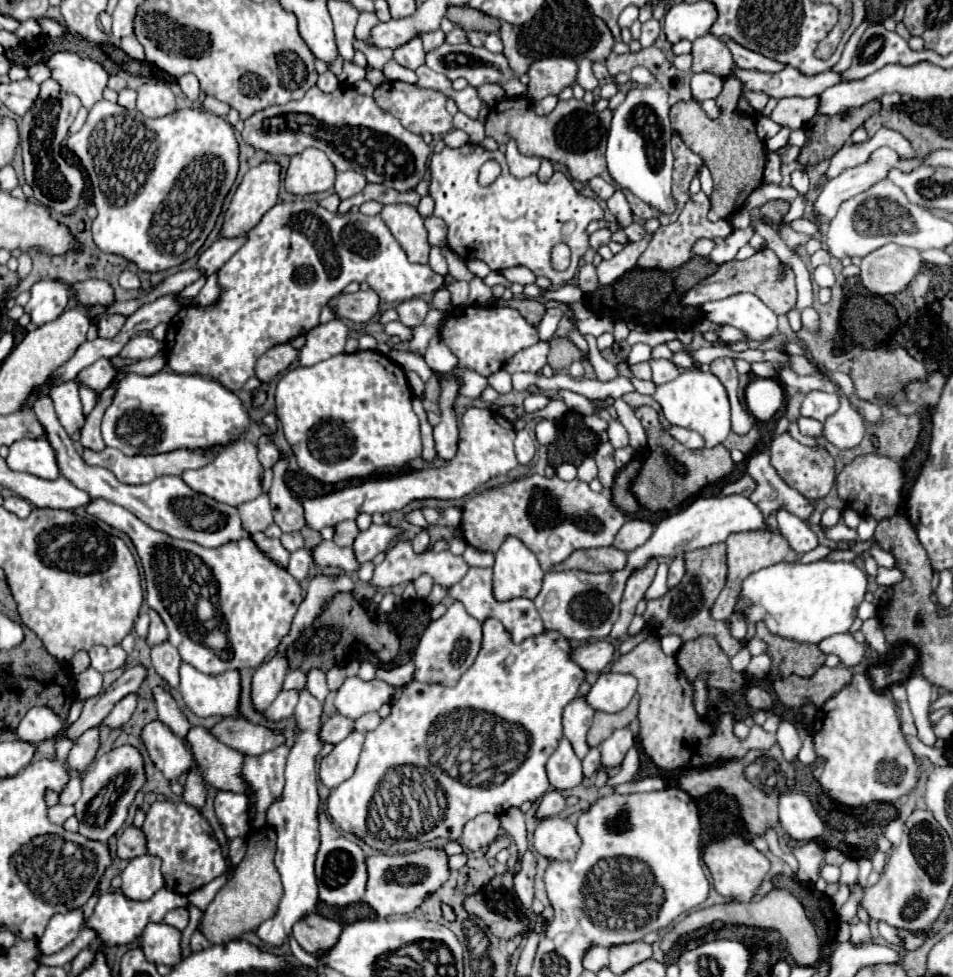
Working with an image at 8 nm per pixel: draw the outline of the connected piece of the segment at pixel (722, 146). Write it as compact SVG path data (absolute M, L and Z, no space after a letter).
M728 79L724 83L722 93L718 95L716 103L720 107L720 117L710 119L706 111L700 107L698 101L680 101L672 105L670 109L670 121L672 129L680 133L686 147L698 153L704 163L708 165L714 189L710 195L710 221L728 219L736 211L740 211L748 199L748 195L758 189L764 181L764 163L766 163L766 149L764 141L760 141L756 133L756 123L748 115L740 115L738 111L738 99L740 99L742 85L736 79Z

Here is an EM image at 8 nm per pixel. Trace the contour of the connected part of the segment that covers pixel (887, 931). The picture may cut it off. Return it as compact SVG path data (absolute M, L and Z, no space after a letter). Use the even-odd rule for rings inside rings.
M880 923L880 935L886 939L888 945L894 945L894 947L904 947L904 939L898 935L898 929L886 925L886 923Z

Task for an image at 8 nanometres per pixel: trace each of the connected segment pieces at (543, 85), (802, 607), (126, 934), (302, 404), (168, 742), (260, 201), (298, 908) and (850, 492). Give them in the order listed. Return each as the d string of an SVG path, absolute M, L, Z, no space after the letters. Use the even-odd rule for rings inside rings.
M546 57L530 65L528 99L540 101L546 95L558 95L564 87L574 85L578 65L568 57Z
M824 559L808 565L778 563L752 573L744 581L736 611L744 615L748 627L756 627L758 621L764 621L774 635L800 643L820 643L826 637L850 629L866 589L868 581L864 569L848 561Z
M168 887L160 889L148 901L132 901L122 891L110 891L110 893L100 895L98 905L96 905L96 909L94 909L94 913L92 913L90 921L88 921L88 927L98 931L104 945L126 945L126 943L132 943L132 941L136 941L140 937L146 923L162 921L168 911L180 909L180 907L186 907L186 905L188 905L188 897L180 895L180 893L174 893Z
M356 351L356 353L342 353L342 355L334 355L326 361L320 361L312 367L292 367L280 381L276 387L276 415L282 423L286 441L292 447L292 453L296 457L296 463L300 465L302 471L306 471L310 477L322 481L322 483L338 483L338 481L346 481L352 477L368 477L372 475L376 469L382 467L404 467L408 465L412 459L416 459L416 451L422 451L422 441L420 441L420 427L418 427L418 419L416 413L412 411L412 395L410 395L410 385L406 379L406 373L402 371L400 365L392 363L388 357L384 357L378 351Z
M154 719L144 725L140 739L154 767L162 771L166 779L176 779L188 773L192 765L192 757L188 749L184 747L184 743L168 729L168 725Z
M260 163L258 167L252 167L242 183L238 185L230 207L224 215L224 223L220 229L220 237L240 237L240 233L248 233L260 219L262 215L276 205L278 199L278 189L280 189L280 165L278 163Z
M300 691L300 701L294 709L296 723L300 731L306 735L298 735L286 763L286 785L284 793L268 807L266 811L266 823L274 827L278 841L276 841L276 859L274 865L280 873L284 895L280 899L278 911L272 919L264 921L258 927L258 937L268 945L282 945L286 937L292 933L292 925L302 919L306 913L312 913L318 903L318 885L314 875L314 861L316 861L316 849L320 847L320 797L318 797L318 775L316 775L316 757L322 749L322 741L318 735L314 735L320 729L320 715L322 715L322 703L310 695L308 691Z
M862 455L856 457L852 463L848 463L842 471L840 471L840 479L836 477L836 489L840 499L854 509L860 515L870 515L878 521L894 517L900 503L902 503L902 487L904 487L904 471L902 471L902 463L894 461L892 457L886 455ZM872 505L872 511L870 511Z

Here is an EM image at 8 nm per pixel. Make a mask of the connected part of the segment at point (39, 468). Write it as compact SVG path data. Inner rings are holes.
M40 437L28 441L16 441L16 445L10 445L6 463L12 471L24 471L42 479L60 477L54 449L46 439L40 441Z

